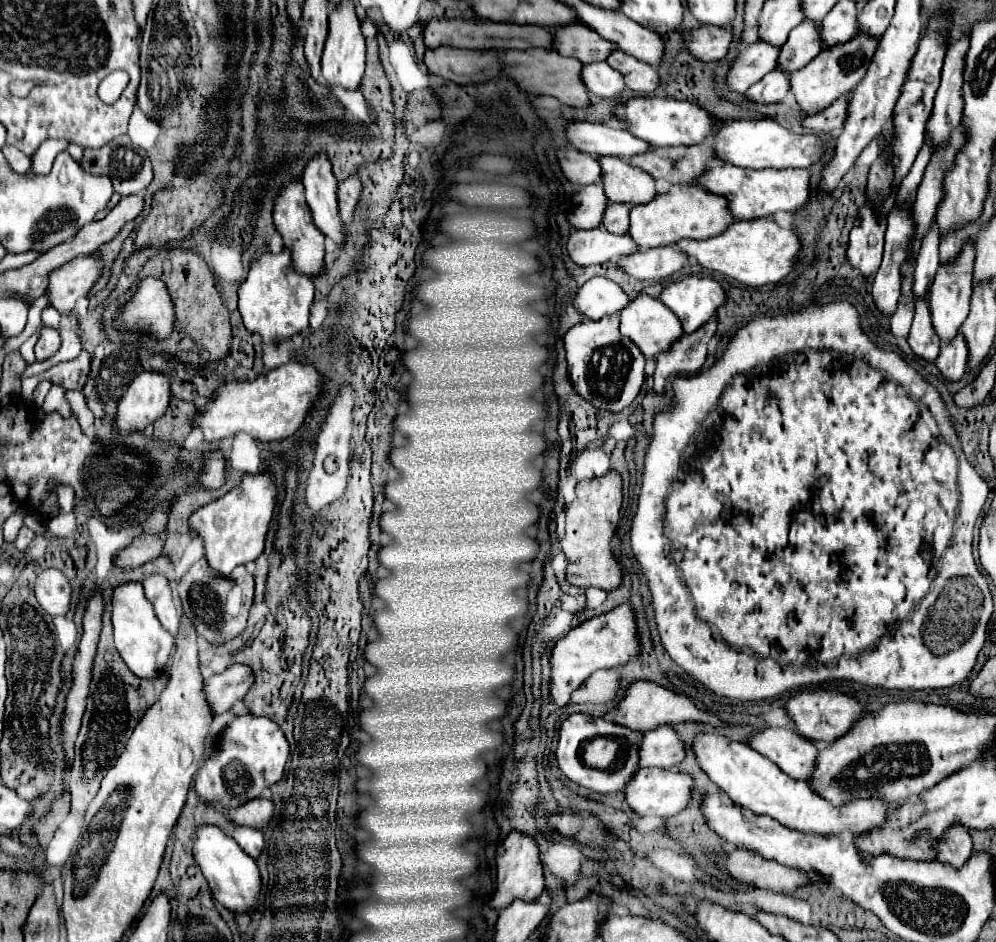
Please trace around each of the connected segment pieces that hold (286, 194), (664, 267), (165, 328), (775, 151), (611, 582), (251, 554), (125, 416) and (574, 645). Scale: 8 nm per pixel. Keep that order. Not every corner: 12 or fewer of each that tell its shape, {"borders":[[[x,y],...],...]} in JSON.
{"borders":[[[300,181],[274,205],[274,225],[306,277],[324,267],[324,233],[312,223]],[[666,245],[622,257],[616,267],[640,281],[680,271],[688,257]],[[140,279],[114,327],[166,339],[174,303],[164,281]],[[772,119],[728,121],[714,157],[746,169],[808,167],[816,135]],[[616,471],[580,481],[566,505],[566,581],[612,591],[620,519]],[[268,473],[196,509],[218,575],[254,561],[276,505]],[[140,373],[118,403],[116,431],[144,431],[166,413],[164,375]],[[628,603],[556,641],[550,701],[564,707],[598,669],[640,651]]]}

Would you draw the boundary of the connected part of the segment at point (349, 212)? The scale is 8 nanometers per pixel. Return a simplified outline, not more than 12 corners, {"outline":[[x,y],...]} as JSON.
{"outline":[[358,177],[338,185],[340,217],[346,225],[362,195]]}

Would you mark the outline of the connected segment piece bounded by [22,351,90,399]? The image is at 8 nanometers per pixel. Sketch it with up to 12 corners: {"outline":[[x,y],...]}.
{"outline":[[82,351],[76,359],[22,379],[22,395],[30,397],[40,381],[82,391],[90,359]]}

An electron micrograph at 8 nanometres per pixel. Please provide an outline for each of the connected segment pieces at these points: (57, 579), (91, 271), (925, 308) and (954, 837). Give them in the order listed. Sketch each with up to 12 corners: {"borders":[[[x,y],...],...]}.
{"borders":[[[44,569],[34,595],[50,615],[70,609],[70,583],[58,569]],[[76,257],[54,269],[44,291],[60,313],[92,289],[102,263]],[[928,299],[916,301],[908,343],[928,361],[938,357],[940,339]],[[968,829],[940,839],[938,861],[962,867],[972,855]]]}

